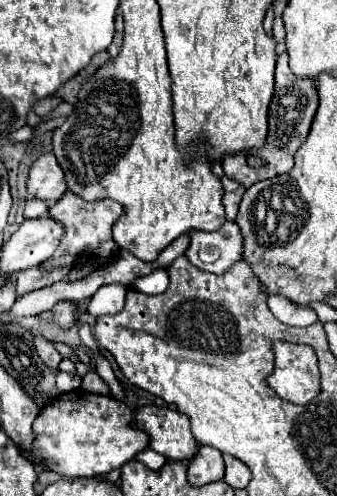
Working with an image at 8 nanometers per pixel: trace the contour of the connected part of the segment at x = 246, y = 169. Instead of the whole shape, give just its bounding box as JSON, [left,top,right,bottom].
[223,53,317,187]

